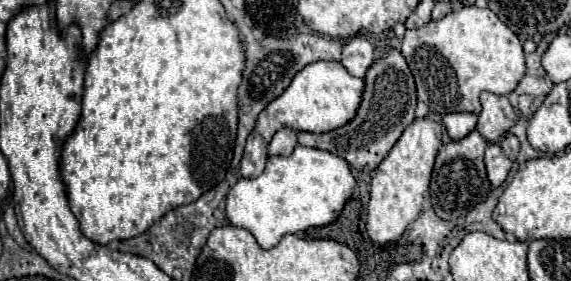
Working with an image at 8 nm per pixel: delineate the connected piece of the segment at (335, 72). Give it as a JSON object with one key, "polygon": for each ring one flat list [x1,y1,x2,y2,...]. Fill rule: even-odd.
{"polygon":[[314,62,306,66,306,70,300,70,294,76,294,82,286,88,286,92,270,102,266,110,262,110,256,128,248,136,246,150,240,162,240,174,242,178,256,178,266,168,266,146,280,128,292,128,292,130,304,130,304,132,332,132,344,124,348,124,362,102,364,92,364,78,352,76,340,62]]}

